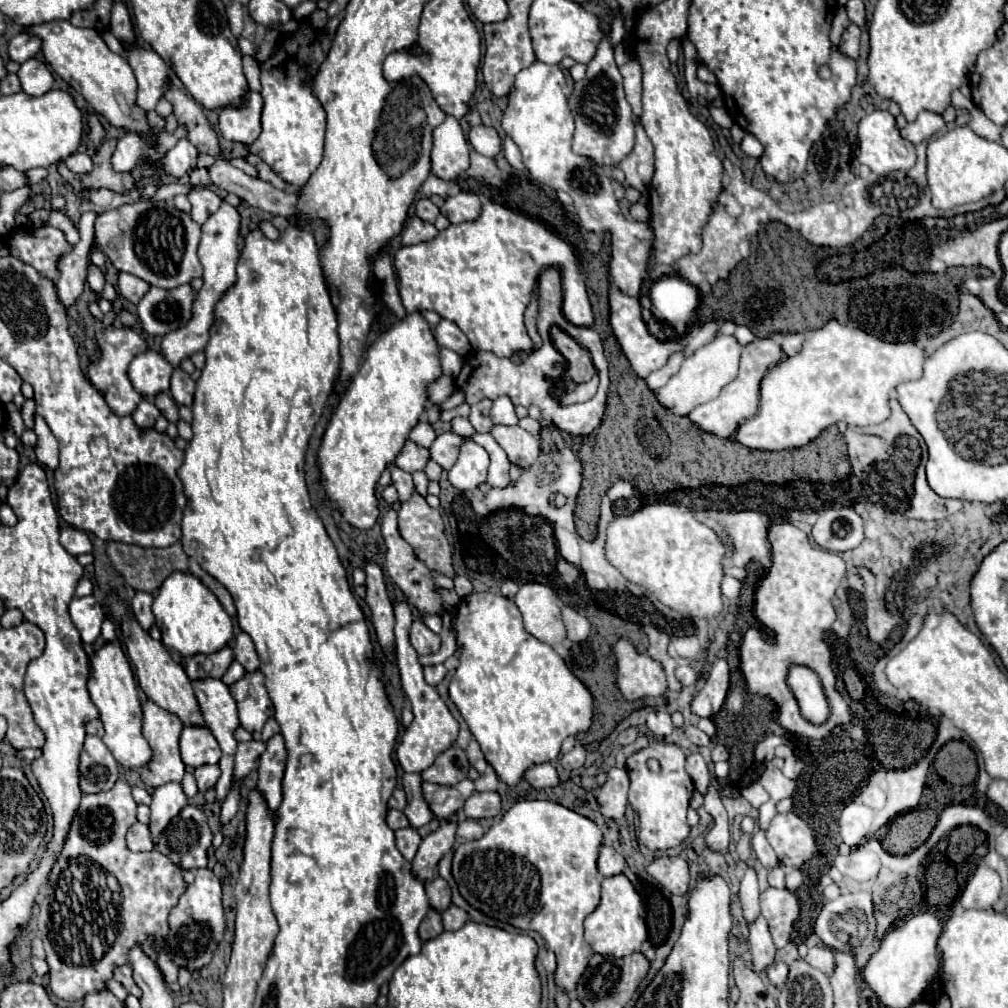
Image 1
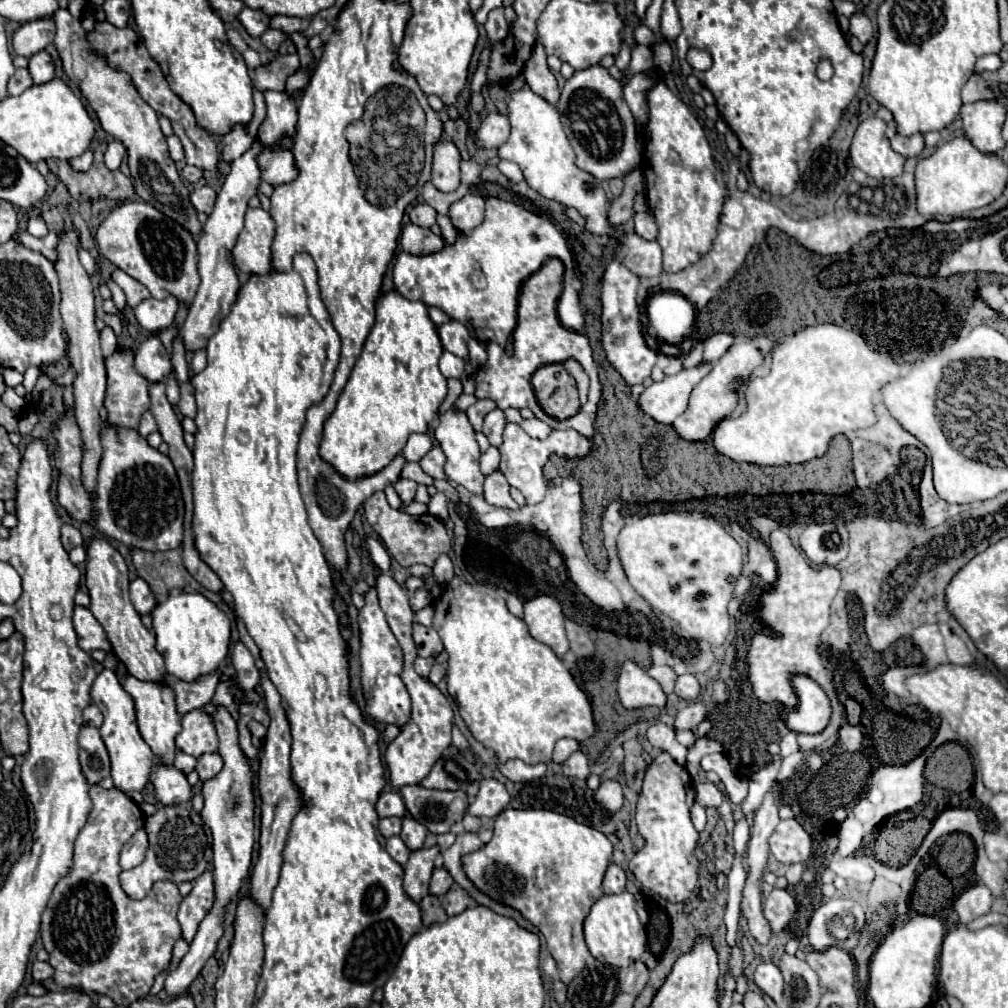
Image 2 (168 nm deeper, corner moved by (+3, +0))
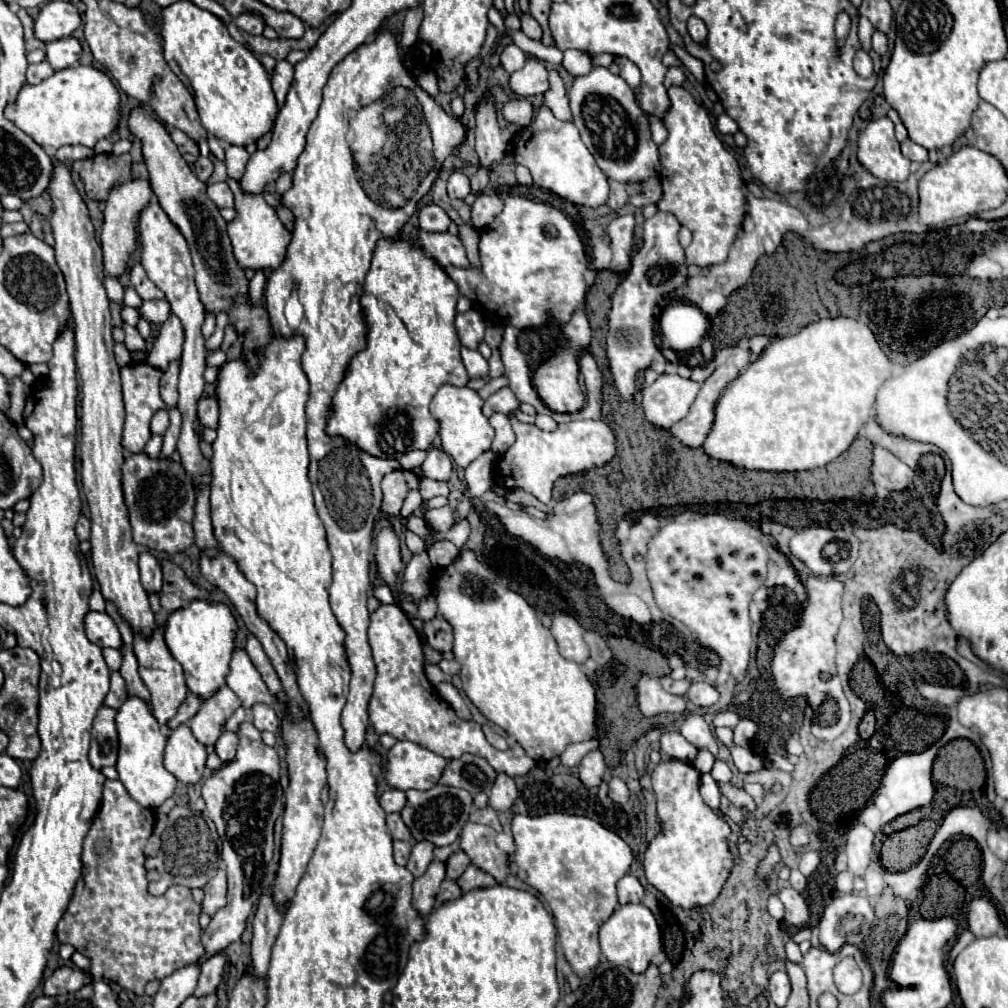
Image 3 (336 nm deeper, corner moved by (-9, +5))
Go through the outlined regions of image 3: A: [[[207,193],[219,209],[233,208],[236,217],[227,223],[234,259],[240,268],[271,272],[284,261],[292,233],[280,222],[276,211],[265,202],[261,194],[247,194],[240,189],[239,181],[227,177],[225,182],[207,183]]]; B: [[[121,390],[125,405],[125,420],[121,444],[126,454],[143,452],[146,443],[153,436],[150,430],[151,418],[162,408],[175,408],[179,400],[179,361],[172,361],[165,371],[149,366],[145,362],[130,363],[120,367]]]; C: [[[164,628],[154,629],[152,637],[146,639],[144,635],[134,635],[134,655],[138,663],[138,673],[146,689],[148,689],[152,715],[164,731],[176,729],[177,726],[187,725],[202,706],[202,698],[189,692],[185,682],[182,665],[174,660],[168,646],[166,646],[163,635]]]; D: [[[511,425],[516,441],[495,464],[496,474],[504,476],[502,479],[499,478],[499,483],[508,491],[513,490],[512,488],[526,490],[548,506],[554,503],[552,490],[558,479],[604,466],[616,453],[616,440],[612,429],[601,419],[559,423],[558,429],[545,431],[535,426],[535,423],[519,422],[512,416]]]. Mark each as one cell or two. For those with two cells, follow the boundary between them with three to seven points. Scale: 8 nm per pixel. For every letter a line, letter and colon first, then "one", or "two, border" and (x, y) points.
A: two, border (225, 181), (233, 195), (235, 208)
B: two, border (163, 371), (159, 379), (158, 389), (165, 407)
C: two, border (189, 692), (167, 722), (167, 729)
D: one

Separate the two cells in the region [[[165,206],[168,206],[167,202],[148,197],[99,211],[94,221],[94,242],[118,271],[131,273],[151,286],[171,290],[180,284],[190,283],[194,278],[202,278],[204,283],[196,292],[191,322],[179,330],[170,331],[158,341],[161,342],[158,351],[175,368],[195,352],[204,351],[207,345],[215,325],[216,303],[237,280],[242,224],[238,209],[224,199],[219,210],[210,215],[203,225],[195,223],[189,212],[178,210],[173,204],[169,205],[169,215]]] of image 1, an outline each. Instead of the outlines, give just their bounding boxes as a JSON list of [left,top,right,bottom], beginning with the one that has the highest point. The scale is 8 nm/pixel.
[[94,197,202,290],[158,199,241,368]]

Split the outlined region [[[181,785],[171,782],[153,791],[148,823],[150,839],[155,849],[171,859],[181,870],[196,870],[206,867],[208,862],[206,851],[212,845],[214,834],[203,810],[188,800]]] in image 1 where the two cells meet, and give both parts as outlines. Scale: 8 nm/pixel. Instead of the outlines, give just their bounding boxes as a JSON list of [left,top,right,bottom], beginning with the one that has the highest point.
[[148,783,190,847],[156,802,214,870]]

